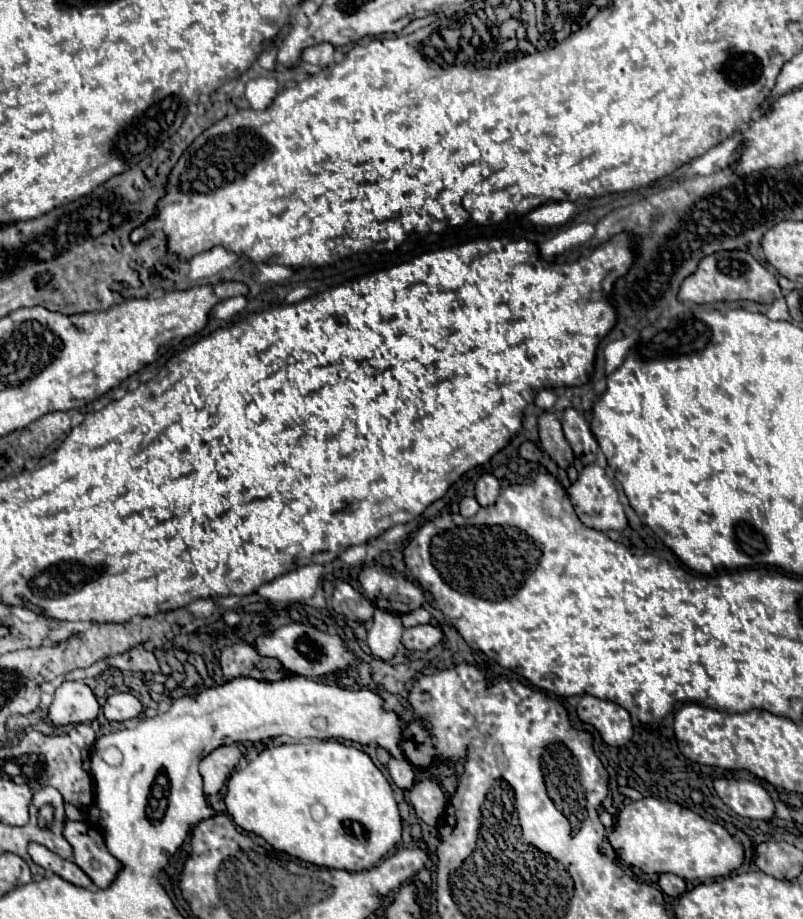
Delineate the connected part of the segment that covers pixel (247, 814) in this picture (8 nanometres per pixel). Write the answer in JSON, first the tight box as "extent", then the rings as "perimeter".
{"extent":[225,741,403,869],"perimeter":[[[337,741],[291,743],[265,749],[247,767],[229,777],[225,807],[235,825],[263,837],[273,849],[329,869],[371,869],[401,841],[403,831],[399,809],[385,775],[365,751]]]}

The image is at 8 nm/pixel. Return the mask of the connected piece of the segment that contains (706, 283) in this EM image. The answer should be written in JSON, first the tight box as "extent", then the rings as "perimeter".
{"extent":[677,251,781,303],"perimeter":[[[717,251],[703,257],[689,277],[683,279],[677,299],[691,303],[715,303],[715,301],[737,301],[749,299],[755,303],[773,303],[781,297],[777,279],[757,261],[749,251]]]}

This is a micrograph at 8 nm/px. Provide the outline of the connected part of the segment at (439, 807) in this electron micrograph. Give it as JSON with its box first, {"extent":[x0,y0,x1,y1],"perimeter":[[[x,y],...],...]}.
{"extent":[409,779,445,827],"perimeter":[[[431,779],[417,781],[409,791],[409,801],[415,809],[415,815],[431,827],[439,823],[439,817],[445,811],[445,795],[441,787]]]}

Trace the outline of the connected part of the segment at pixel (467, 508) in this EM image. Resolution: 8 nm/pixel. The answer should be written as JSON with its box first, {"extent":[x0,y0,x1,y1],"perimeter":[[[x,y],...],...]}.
{"extent":[459,497,481,517],"perimeter":[[[463,497],[459,501],[459,511],[461,511],[463,517],[473,517],[479,511],[479,507],[481,505],[475,501],[475,497]]]}

